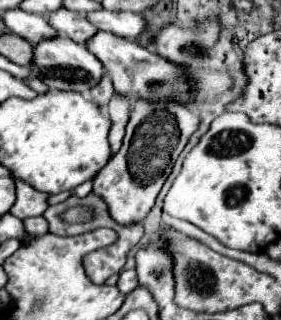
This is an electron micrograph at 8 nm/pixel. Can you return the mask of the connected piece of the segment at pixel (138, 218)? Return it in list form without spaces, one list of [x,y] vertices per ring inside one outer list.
[[[143,99],[135,101],[135,109],[131,111],[127,133],[119,153],[93,179],[93,193],[103,197],[109,215],[119,225],[143,223],[171,173],[173,163],[189,143],[191,135],[197,131],[197,125],[199,117],[191,113],[185,105],[149,103]]]

